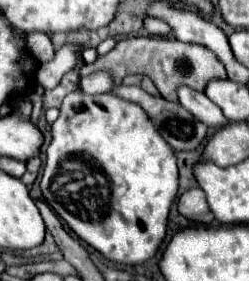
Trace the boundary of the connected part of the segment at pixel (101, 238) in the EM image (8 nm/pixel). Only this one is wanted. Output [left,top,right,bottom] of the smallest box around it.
[41,89,177,265]

